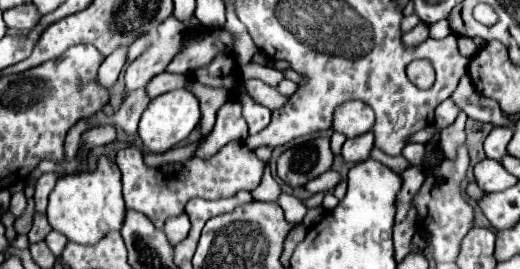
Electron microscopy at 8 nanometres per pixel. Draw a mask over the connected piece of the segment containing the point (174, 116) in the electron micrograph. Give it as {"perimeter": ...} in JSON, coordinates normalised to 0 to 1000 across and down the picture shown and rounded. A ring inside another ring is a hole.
{"perimeter":[[[346,327],[346,335],[331,335],[331,342],[319,342],[319,349],[288,372],[288,387],[277,409],[269,461],[265,461],[265,506],[273,513],[277,543],[288,565],[319,565],[319,558],[335,550],[342,528],[350,528],[377,476],[381,454],[385,454],[381,364],[365,335]]]}

